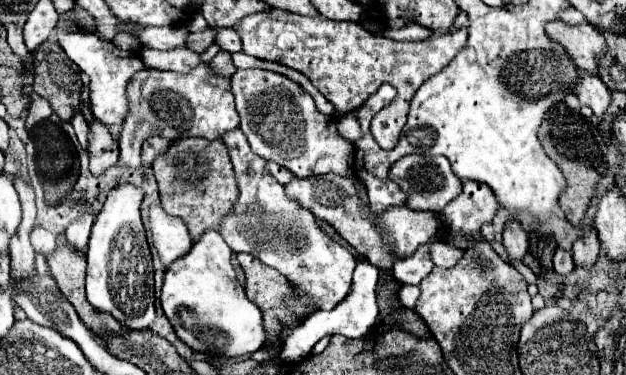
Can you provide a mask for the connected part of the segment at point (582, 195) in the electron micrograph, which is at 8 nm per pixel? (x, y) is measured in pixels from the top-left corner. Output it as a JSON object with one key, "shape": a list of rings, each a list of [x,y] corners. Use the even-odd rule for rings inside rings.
{"shape":[[[558,103],[556,107],[552,107],[552,111],[548,111],[548,115],[544,117],[544,123],[540,125],[540,143],[546,155],[560,167],[562,175],[566,177],[566,189],[560,195],[560,207],[572,225],[582,223],[594,187],[606,169],[606,145],[600,133],[594,129],[596,125],[590,119],[582,117],[566,103]]]}

